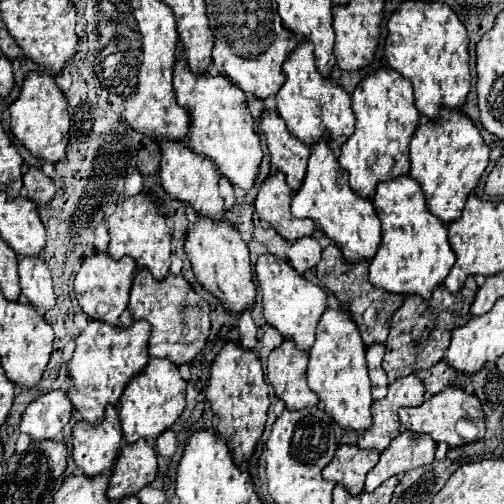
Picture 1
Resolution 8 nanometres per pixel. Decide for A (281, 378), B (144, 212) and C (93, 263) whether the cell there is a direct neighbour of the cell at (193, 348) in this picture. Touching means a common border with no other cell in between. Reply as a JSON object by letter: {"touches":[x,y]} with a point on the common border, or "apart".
{"A":"apart","B":{"touches":[152,273]},"C":{"touches":[131,286]}}

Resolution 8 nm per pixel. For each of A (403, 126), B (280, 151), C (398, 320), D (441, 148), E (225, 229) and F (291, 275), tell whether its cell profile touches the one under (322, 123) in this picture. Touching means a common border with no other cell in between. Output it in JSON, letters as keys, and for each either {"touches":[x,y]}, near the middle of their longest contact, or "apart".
{"A":{"touches":[354,123]},"B":{"touches":[290,131]},"C":"apart","D":"apart","E":"apart","F":"apart"}

